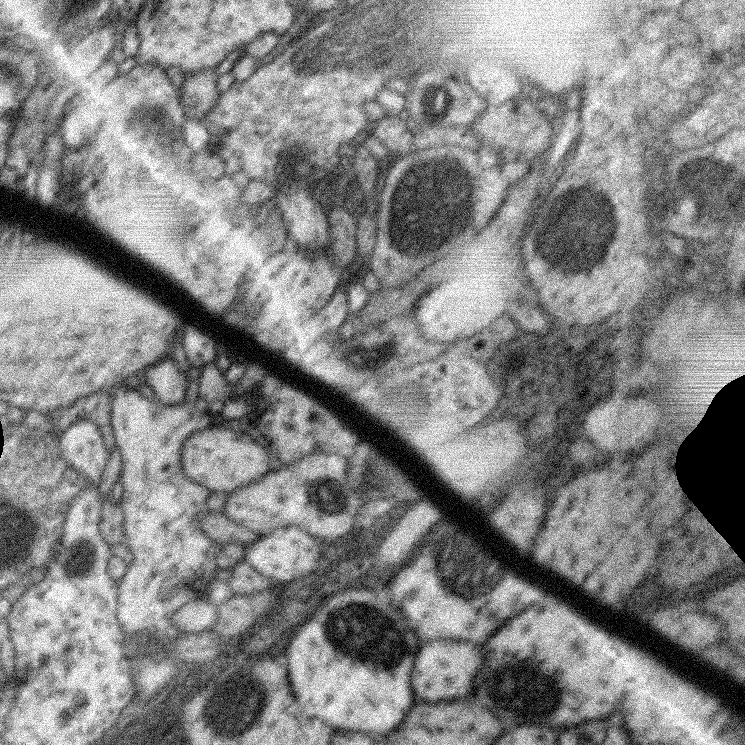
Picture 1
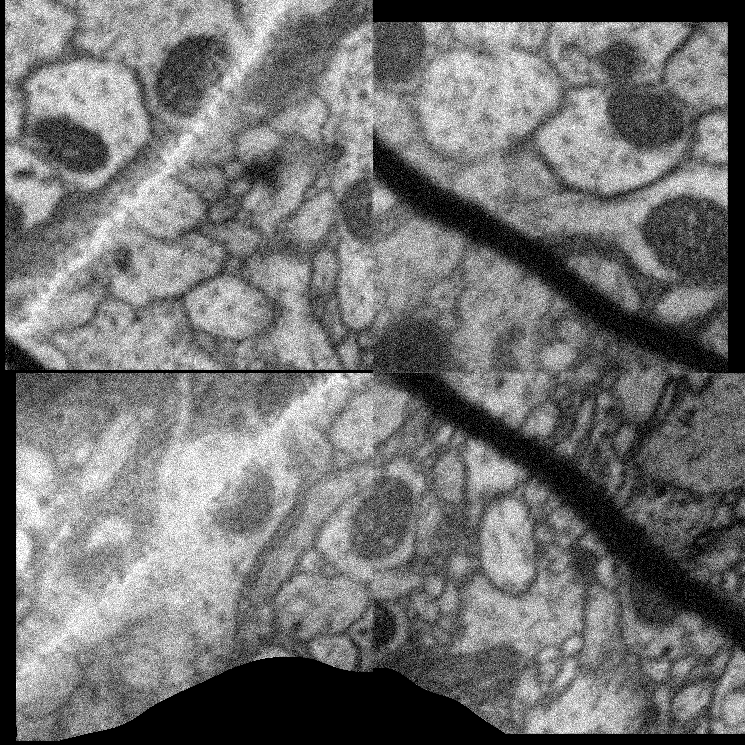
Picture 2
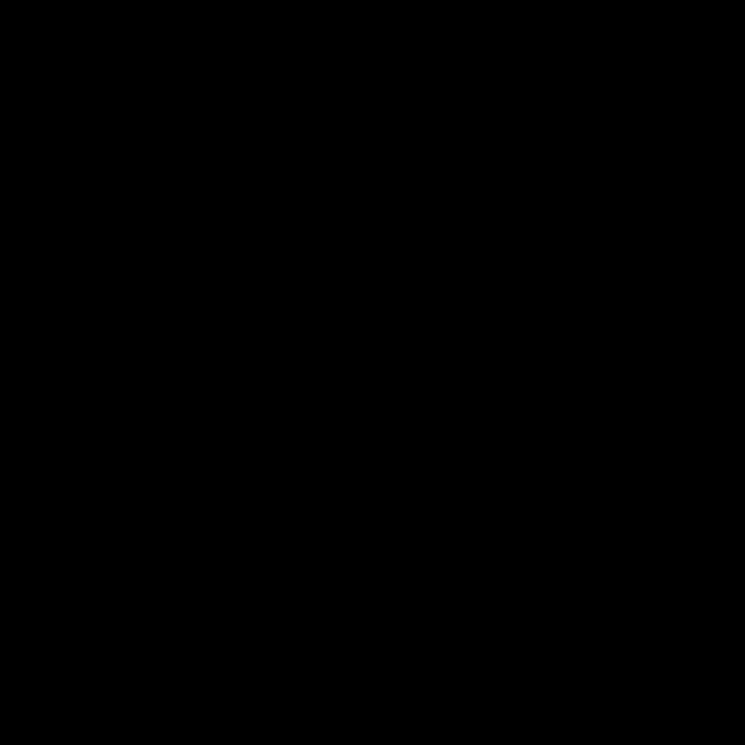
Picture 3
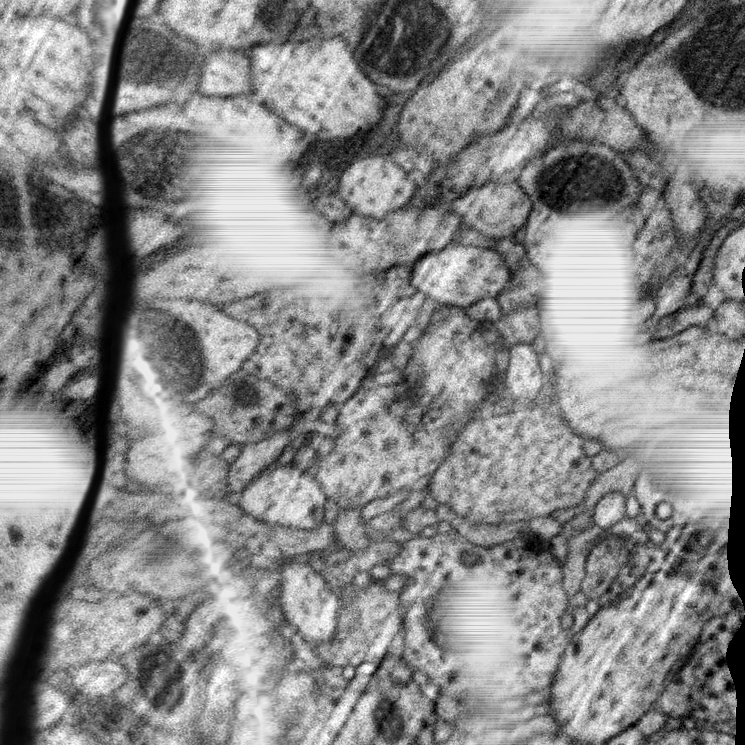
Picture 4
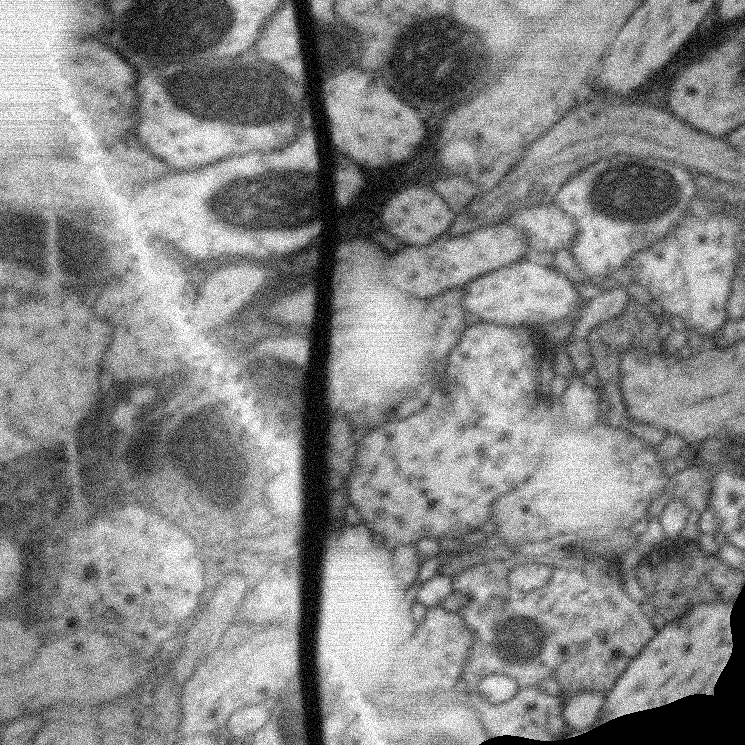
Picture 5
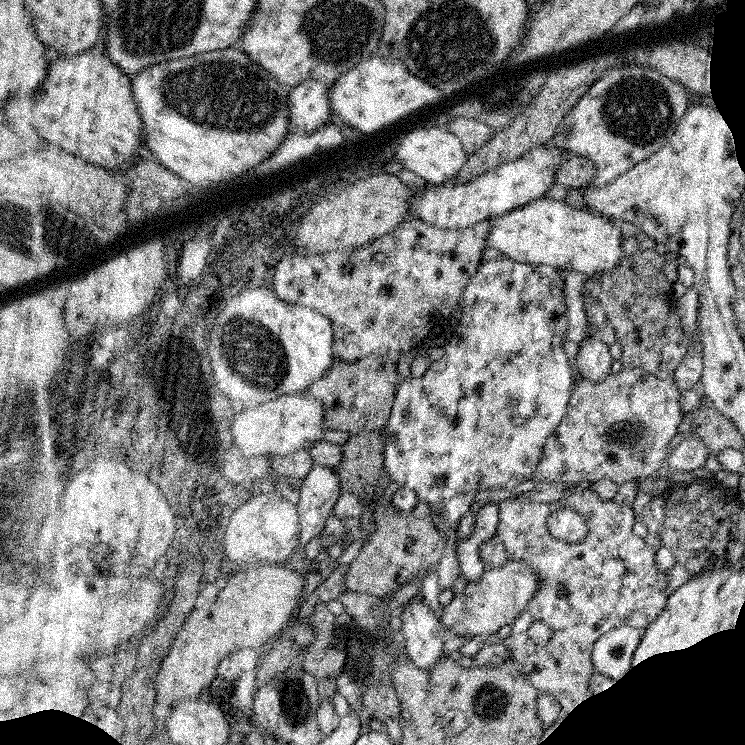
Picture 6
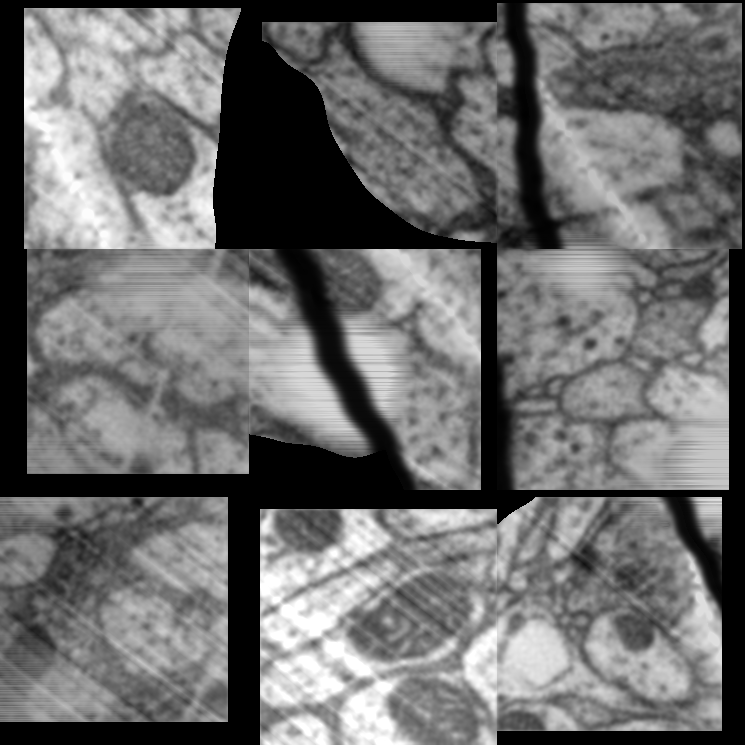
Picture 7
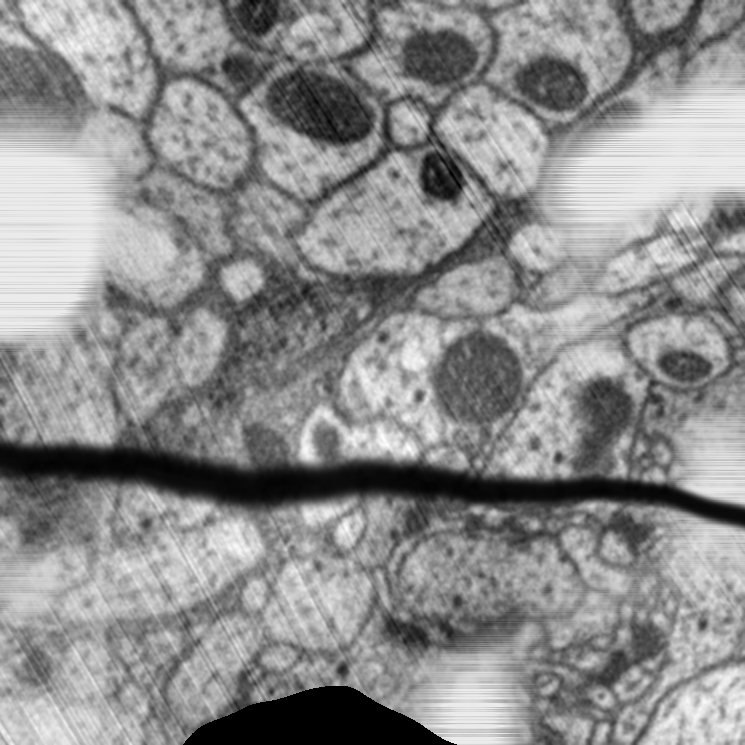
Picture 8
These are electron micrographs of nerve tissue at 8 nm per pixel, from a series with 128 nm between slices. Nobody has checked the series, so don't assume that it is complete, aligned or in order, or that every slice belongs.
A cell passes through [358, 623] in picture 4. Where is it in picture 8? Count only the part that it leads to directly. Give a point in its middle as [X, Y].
[600, 615]

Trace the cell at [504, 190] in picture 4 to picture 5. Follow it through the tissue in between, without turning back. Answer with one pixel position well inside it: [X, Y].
[551, 229]

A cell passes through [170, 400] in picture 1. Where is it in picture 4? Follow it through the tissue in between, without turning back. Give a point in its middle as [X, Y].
[393, 437]

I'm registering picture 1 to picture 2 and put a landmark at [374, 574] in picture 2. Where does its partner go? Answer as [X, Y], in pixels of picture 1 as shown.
[428, 147]

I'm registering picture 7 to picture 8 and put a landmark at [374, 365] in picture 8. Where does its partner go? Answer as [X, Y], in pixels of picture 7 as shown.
[622, 18]

